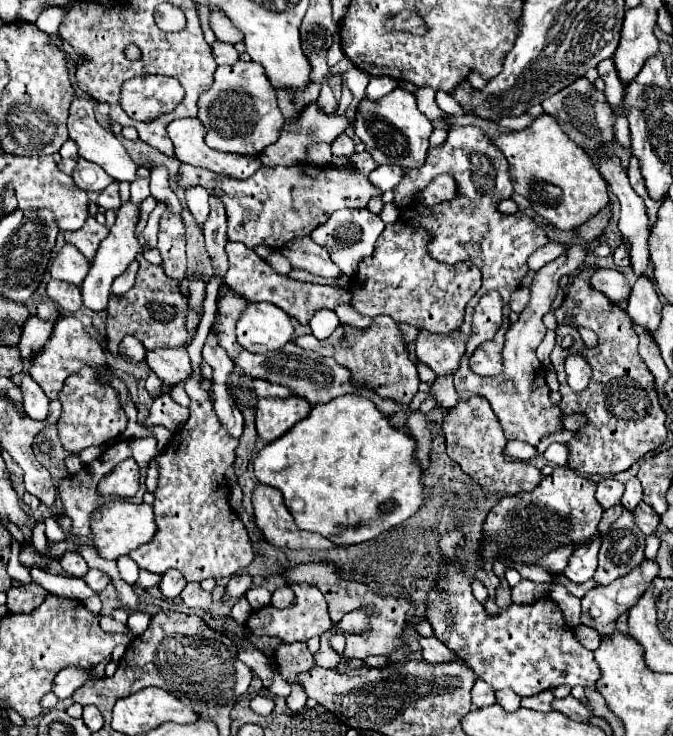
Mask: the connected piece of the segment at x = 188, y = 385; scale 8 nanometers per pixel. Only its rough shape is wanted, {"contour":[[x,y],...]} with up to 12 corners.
{"contour":[[211,277],[187,347],[191,417],[155,457],[141,569],[221,581],[255,559],[227,501],[239,441],[201,389]]}

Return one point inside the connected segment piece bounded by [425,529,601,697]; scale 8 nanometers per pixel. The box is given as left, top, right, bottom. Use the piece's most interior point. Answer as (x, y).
(528, 648)

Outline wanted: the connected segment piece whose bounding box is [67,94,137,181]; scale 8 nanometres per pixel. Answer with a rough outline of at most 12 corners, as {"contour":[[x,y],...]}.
{"contour":[[74,95],[67,119],[79,157],[117,181],[137,165],[121,141],[95,121],[93,99]]}

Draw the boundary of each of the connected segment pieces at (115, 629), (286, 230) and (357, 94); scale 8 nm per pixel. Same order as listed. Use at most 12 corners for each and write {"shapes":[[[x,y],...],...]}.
{"shapes":[[[101,617],[101,627],[107,633],[129,631],[125,623],[113,617]],[[373,157],[262,166],[245,181],[183,163],[179,187],[217,195],[227,239],[279,250],[381,191]],[[353,66],[341,79],[353,94],[345,113],[352,122],[370,75]]]}

